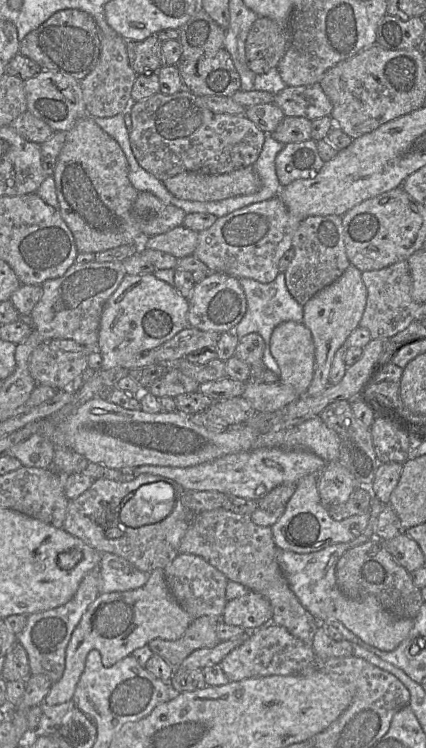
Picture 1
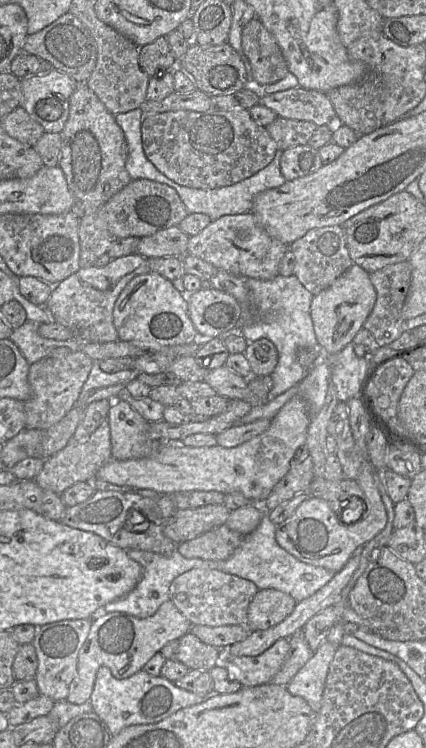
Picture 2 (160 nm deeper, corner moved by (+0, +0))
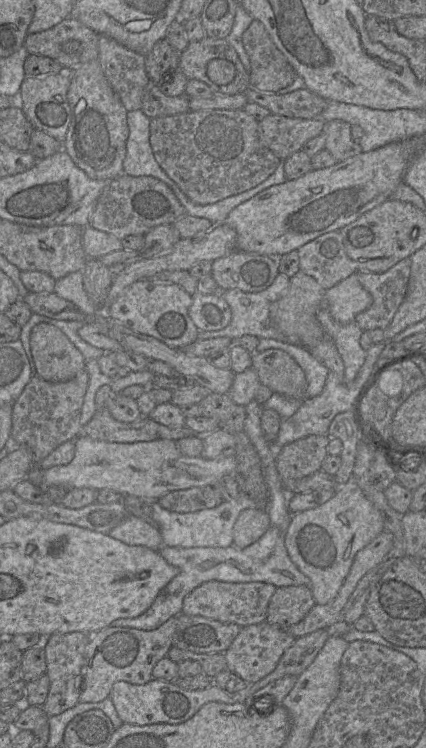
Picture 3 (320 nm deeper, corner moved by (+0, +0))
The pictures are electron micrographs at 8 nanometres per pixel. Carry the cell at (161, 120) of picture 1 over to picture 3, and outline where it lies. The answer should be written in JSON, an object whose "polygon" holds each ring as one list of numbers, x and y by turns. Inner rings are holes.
{"polygon":[[244,109,198,110,159,116,150,120,150,145,162,170,192,202,212,204,256,187,279,165,280,159,261,143,258,124]]}

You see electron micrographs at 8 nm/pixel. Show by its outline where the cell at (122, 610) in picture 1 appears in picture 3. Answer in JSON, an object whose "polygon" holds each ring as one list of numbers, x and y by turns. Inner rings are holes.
{"polygon":[[172,616,154,630,109,626,92,634,84,653,79,702,103,701,109,697,113,684,118,681,143,685,152,680,154,666,167,657,172,647,177,620,177,616]]}

